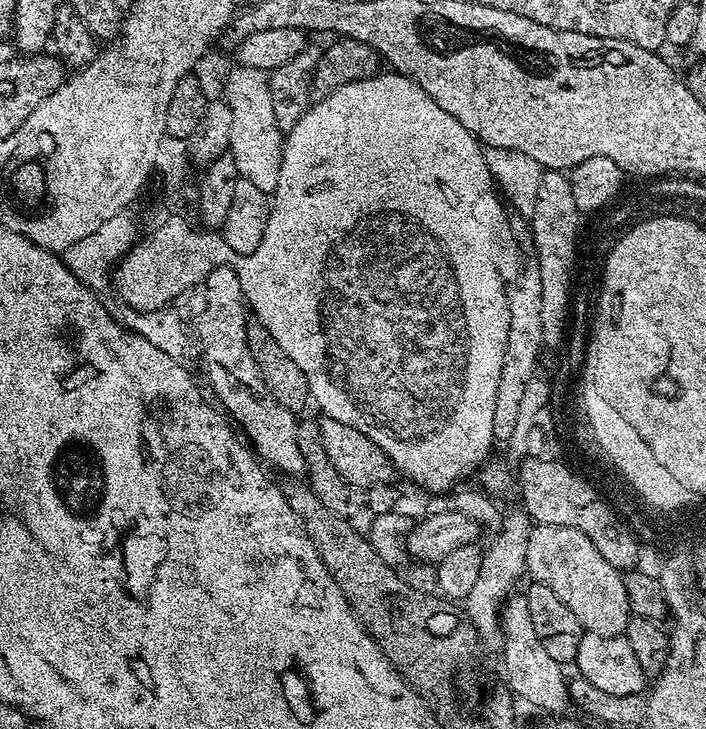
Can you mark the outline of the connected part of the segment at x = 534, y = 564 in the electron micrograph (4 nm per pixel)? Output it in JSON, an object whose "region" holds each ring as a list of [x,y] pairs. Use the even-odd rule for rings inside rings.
{"region":[[[536,524],[532,533],[528,535],[528,545],[526,546],[526,572],[535,583],[542,586],[550,586],[554,594],[558,594],[558,599],[563,602],[574,613],[574,618],[578,618],[581,629],[590,634],[602,634],[602,638],[611,636],[623,636],[630,609],[628,606],[628,595],[621,569],[610,566],[598,550],[594,550],[594,542],[586,538],[578,530],[570,526],[546,526]]]}

